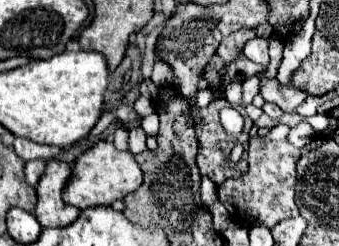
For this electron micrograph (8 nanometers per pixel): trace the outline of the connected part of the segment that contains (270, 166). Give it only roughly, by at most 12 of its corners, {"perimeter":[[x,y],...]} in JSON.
{"perimeter":[[251,138],[251,166],[219,186],[233,222],[299,216],[287,140]]}

